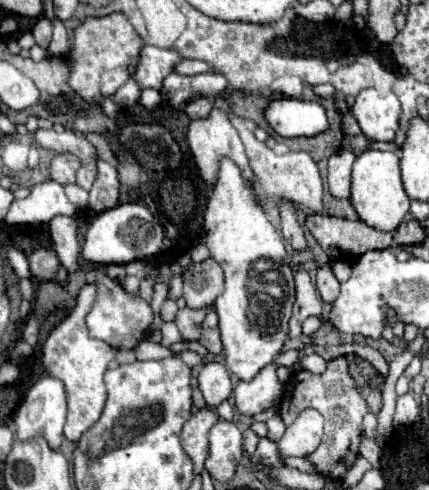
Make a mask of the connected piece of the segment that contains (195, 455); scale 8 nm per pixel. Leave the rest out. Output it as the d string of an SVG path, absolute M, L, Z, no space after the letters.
M200 409L182 429L182 447L194 461L196 473L204 471L204 461L208 457L208 431L218 421L216 413L210 409Z

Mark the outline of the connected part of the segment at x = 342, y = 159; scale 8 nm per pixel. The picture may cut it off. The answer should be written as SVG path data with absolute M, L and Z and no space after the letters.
M338 151L328 161L328 185L330 193L340 199L350 197L350 171L352 163L356 161L356 155L352 151Z

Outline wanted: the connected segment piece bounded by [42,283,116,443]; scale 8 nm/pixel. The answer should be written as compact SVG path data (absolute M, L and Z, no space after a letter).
M86 283L80 293L78 293L78 305L76 309L60 323L56 325L48 339L42 345L42 365L46 375L56 377L60 381L64 381L64 389L66 389L66 399L68 399L68 419L64 425L64 435L70 441L78 441L80 435L90 429L106 403L106 387L104 387L104 371L108 369L108 363L116 357L116 349L110 347L108 343L100 341L100 339L92 339L88 335L86 329L86 321L84 317L88 315L88 311L92 309L96 297L96 285L94 283Z

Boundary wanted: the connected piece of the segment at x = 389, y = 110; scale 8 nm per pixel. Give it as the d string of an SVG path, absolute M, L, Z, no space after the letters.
M364 89L356 97L350 113L356 117L366 137L374 141L394 141L402 107L392 91L380 93L376 89Z

